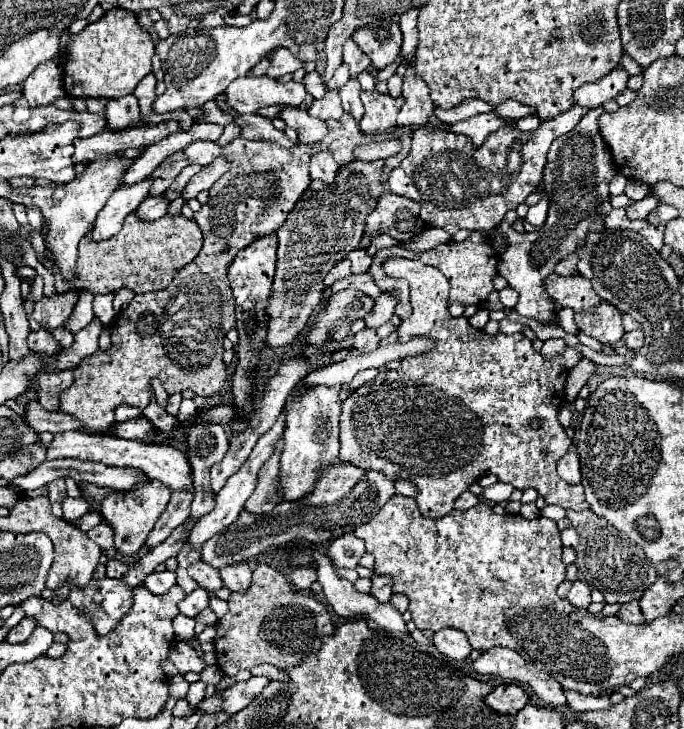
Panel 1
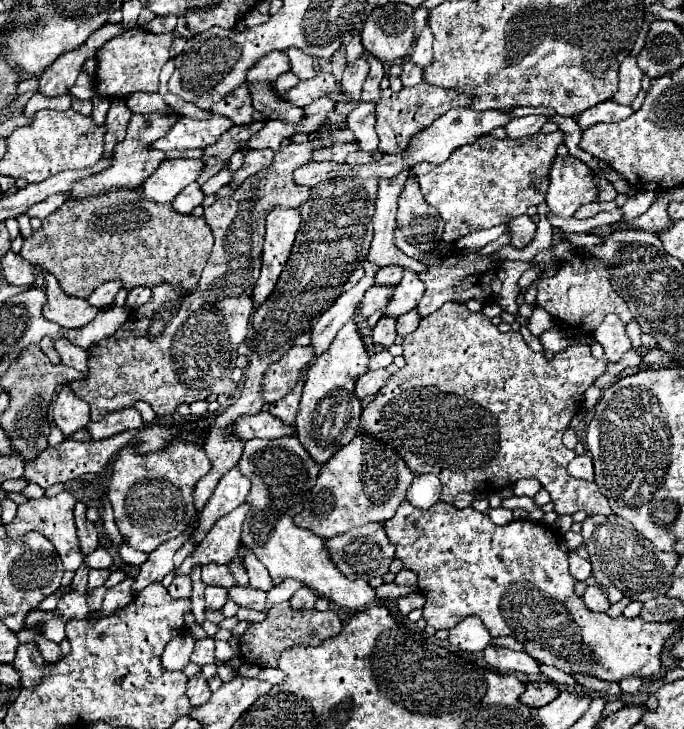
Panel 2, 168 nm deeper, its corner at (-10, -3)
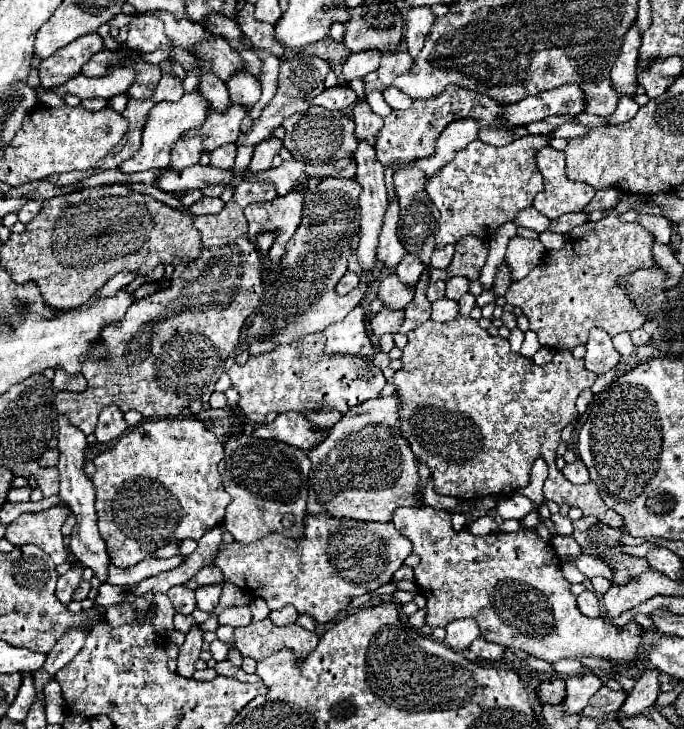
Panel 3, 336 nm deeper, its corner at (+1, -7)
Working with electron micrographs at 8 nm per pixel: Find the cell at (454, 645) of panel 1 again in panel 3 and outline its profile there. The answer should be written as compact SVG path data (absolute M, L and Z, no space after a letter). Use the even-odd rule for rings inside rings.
M461 618L461 620L453 620L447 628L447 636L445 636L445 644L457 652L463 652L469 648L469 644L479 638L479 626L473 618Z

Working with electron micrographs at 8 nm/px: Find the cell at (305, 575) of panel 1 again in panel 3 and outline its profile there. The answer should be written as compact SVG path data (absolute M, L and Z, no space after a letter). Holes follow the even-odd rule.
M283 608L283 610L271 612L271 614L269 614L269 620L271 620L275 626L295 624L295 620L297 620L297 610L295 610L295 608Z

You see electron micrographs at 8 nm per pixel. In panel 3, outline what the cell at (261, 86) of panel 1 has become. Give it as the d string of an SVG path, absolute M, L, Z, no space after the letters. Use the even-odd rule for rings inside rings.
M347 86L327 88L323 94L319 94L317 98L311 100L311 104L323 106L327 110L345 110L345 108L353 106L353 102L357 102L357 94Z

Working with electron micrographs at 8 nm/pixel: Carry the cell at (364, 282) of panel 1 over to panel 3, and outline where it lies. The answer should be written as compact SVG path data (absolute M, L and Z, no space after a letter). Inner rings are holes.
M393 196L385 212L379 246L377 246L377 258L385 262L385 272L393 272L395 266L405 256L405 248L397 238L397 222L399 222L399 202L397 202L397 196Z

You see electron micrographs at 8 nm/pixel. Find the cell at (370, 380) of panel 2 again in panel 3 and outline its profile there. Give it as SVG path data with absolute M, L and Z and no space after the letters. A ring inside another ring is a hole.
M307 334L291 344L279 344L271 352L251 356L245 366L233 364L229 368L231 384L239 392L239 408L255 422L263 424L269 412L321 412L337 410L349 412L353 406L371 398L379 398L387 380L369 356L327 354L323 352L325 334Z

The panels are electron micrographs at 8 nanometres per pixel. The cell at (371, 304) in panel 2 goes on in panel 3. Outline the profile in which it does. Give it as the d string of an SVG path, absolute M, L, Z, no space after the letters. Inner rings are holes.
M389 274L381 280L381 286L379 286L379 294L377 294L385 306L391 306L391 308L405 308L413 296L415 296L415 286L405 286L397 274Z

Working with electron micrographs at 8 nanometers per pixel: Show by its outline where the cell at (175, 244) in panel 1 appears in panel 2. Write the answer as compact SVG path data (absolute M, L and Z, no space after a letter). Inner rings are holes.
M108 192L108 196L96 196L96 200L80 200L80 204L72 204L72 202L64 202L56 212L52 212L44 222L42 222L42 228L38 232L32 232L32 236L28 236L24 240L24 246L20 250L20 256L24 260L28 260L30 264L38 266L38 268L46 268L50 274L54 274L60 282L60 288L68 294L68 296L76 296L76 298L86 298L92 294L92 290L96 290L100 284L104 282L110 282L110 280L116 280L116 282L122 282L126 290L132 290L134 286L148 286L148 288L154 288L156 284L170 284L174 286L176 292L180 294L190 294L196 286L198 286L198 280L202 276L202 270L208 262L208 256L212 252L212 244L214 244L214 238L212 238L212 230L208 228L206 220L204 218L196 218L192 214L178 214L172 210L170 204L148 204L148 200L136 200L136 192Z

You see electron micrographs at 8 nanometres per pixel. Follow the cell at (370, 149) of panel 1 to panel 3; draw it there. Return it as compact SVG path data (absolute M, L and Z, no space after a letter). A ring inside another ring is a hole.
M351 158L345 160L335 160L331 164L309 164L305 166L305 172L309 176L319 176L319 178L353 178L355 176L355 162Z

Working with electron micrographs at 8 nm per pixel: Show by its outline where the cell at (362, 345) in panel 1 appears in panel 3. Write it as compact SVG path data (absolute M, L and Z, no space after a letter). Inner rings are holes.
M381 308L373 320L371 320L371 334L373 338L381 338L383 334L395 334L399 332L399 326L405 320L405 310L395 310L395 308Z

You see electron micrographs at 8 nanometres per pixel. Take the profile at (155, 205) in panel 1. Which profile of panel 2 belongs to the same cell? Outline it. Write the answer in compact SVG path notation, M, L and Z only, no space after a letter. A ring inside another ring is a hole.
M190 184L188 188L184 188L174 200L172 200L172 208L180 214L190 214L194 206L200 206L204 200L204 194L200 190L198 184Z

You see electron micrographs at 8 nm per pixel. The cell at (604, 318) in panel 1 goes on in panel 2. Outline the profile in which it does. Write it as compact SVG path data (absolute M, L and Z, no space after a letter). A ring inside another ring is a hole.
M608 314L602 320L602 324L594 332L594 340L602 344L606 360L610 362L620 360L620 356L632 348L630 338L626 336L626 324L616 314Z

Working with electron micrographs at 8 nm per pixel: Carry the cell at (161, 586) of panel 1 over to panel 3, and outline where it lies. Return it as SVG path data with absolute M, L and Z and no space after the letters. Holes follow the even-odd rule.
M175 586L175 588L171 588L167 596L169 596L175 612L179 612L179 614L189 616L189 614L193 614L193 610L197 608L195 592L193 592L193 590L187 590L185 586Z

